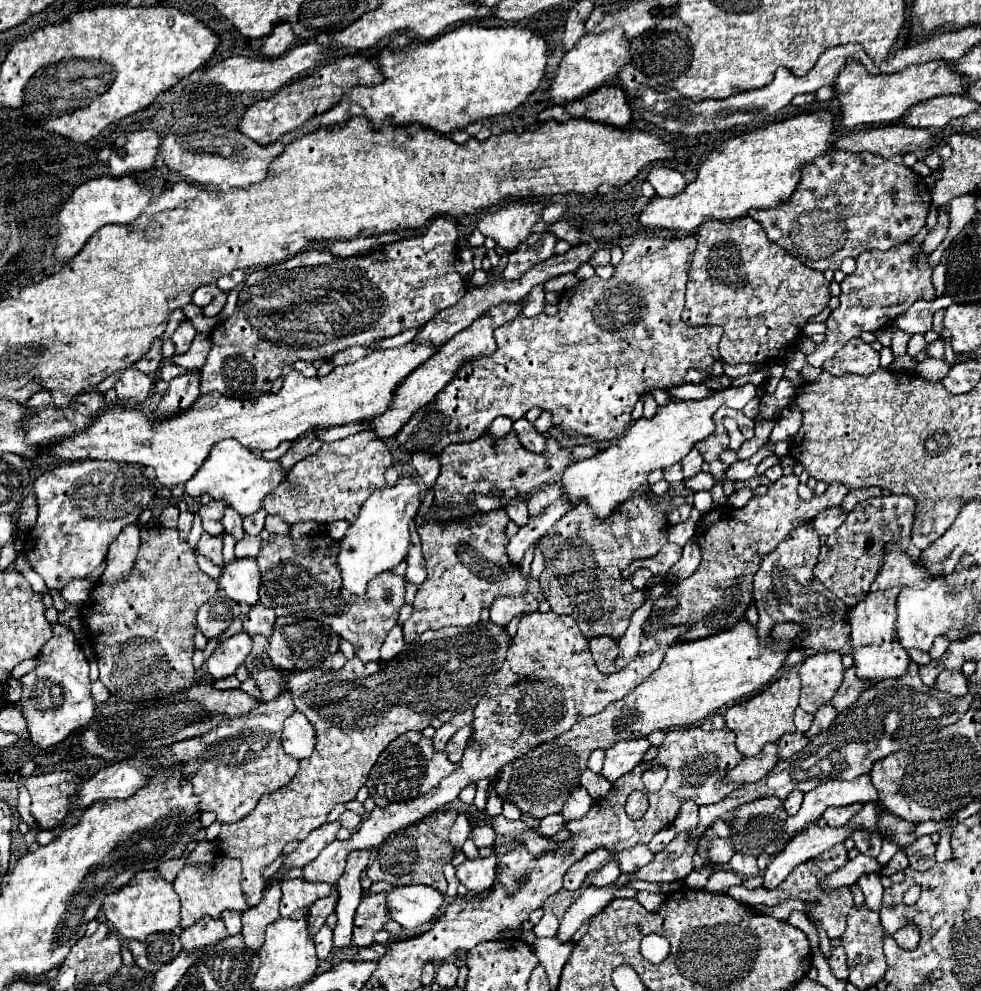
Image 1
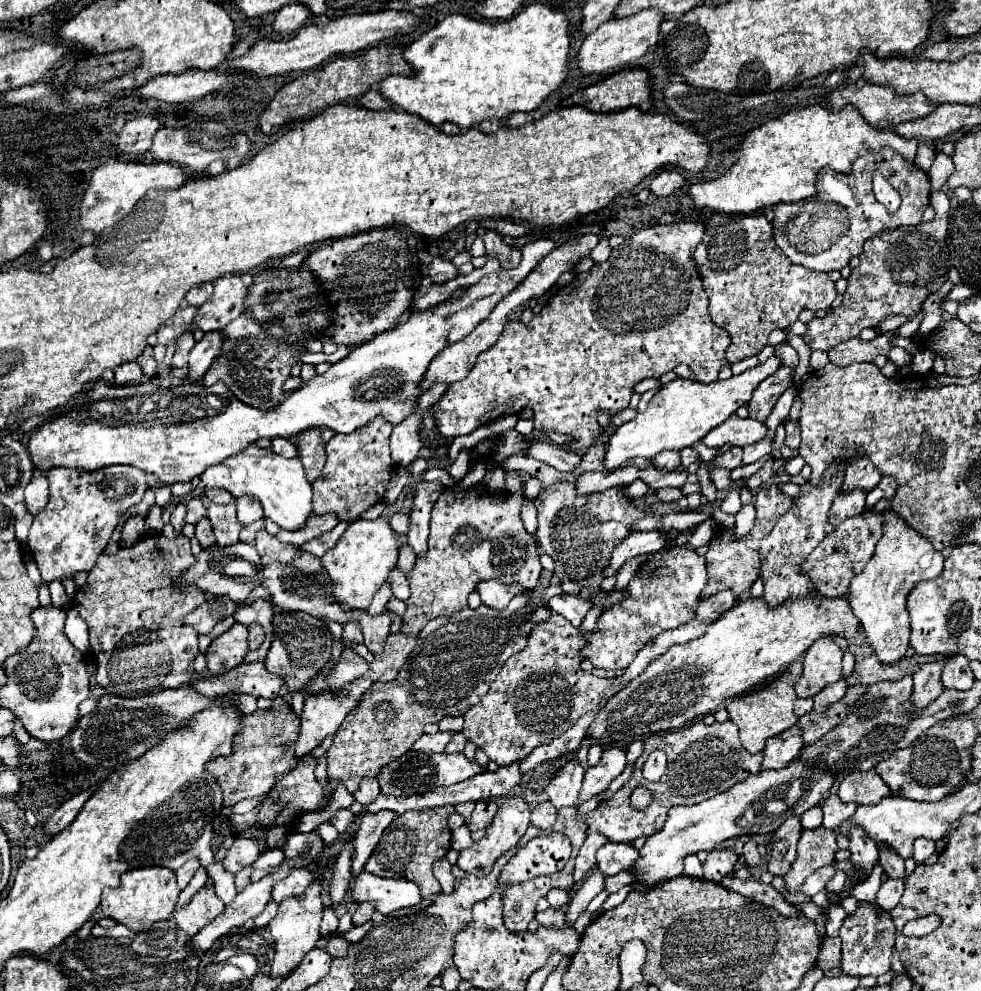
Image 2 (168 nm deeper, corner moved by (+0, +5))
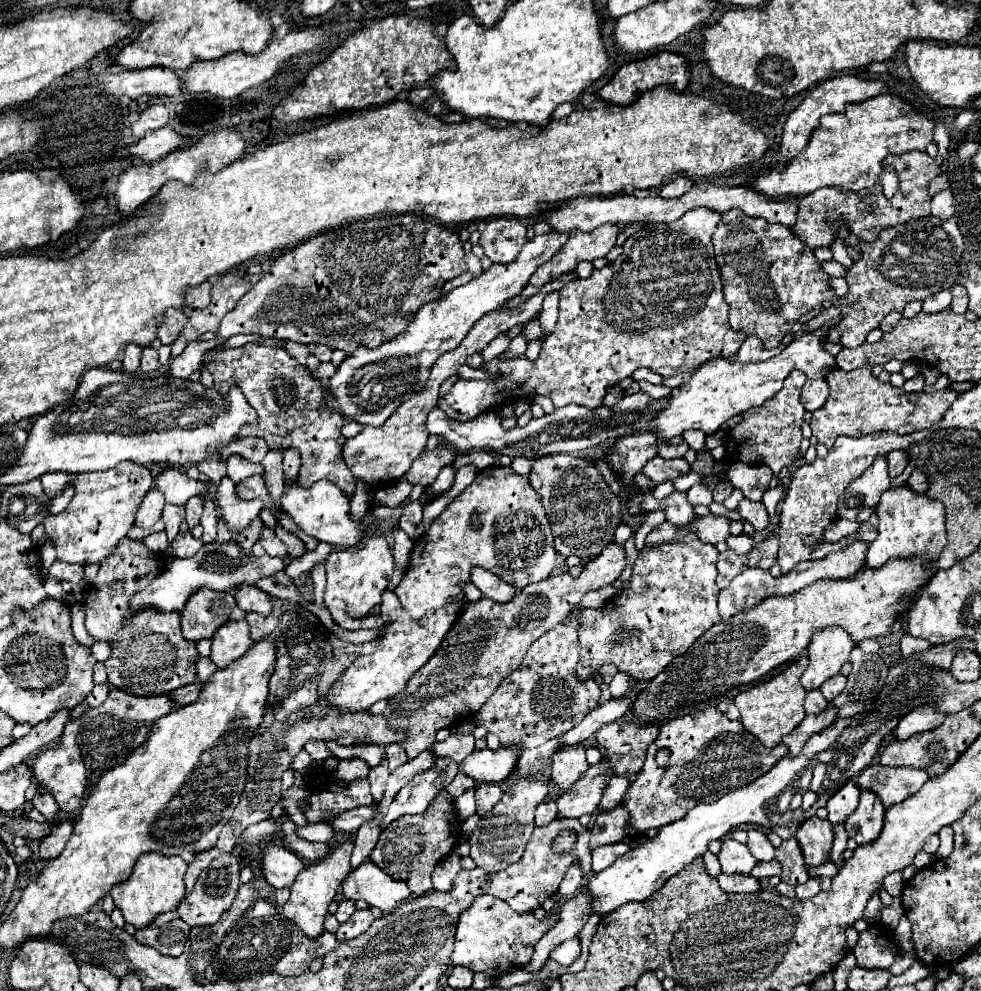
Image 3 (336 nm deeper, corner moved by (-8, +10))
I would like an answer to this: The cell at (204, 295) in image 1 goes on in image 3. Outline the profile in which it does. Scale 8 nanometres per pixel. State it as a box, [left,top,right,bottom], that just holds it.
[182,282,212,310]

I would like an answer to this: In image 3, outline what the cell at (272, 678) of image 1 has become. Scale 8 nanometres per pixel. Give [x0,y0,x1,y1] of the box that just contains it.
[246,600,284,642]

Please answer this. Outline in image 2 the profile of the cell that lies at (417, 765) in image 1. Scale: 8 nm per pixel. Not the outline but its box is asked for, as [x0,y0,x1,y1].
[376,749,482,795]

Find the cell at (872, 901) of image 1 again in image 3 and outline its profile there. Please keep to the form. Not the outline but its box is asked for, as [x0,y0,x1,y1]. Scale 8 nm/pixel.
[844,790,884,844]

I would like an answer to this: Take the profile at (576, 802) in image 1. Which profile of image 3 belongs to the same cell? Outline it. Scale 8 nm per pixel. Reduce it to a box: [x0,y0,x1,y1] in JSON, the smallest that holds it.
[552,744,588,790]

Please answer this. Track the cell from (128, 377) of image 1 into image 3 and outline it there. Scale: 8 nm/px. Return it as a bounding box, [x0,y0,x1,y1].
[124,344,142,372]

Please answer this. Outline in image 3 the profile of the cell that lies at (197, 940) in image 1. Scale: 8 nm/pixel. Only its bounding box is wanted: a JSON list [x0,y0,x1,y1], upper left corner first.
[178,852,242,926]

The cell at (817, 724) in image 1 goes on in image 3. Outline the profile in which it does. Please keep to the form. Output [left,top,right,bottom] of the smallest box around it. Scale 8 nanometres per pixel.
[820,674,846,702]

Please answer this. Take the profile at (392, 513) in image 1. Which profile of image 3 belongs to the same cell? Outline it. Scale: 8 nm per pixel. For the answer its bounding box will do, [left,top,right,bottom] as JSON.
[324,536,394,630]

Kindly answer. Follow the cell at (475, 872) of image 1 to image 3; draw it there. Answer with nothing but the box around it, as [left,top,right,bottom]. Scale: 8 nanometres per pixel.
[468,778,550,872]

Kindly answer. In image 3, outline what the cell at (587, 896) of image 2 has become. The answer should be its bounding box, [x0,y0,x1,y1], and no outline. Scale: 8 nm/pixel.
[522,892,592,972]

